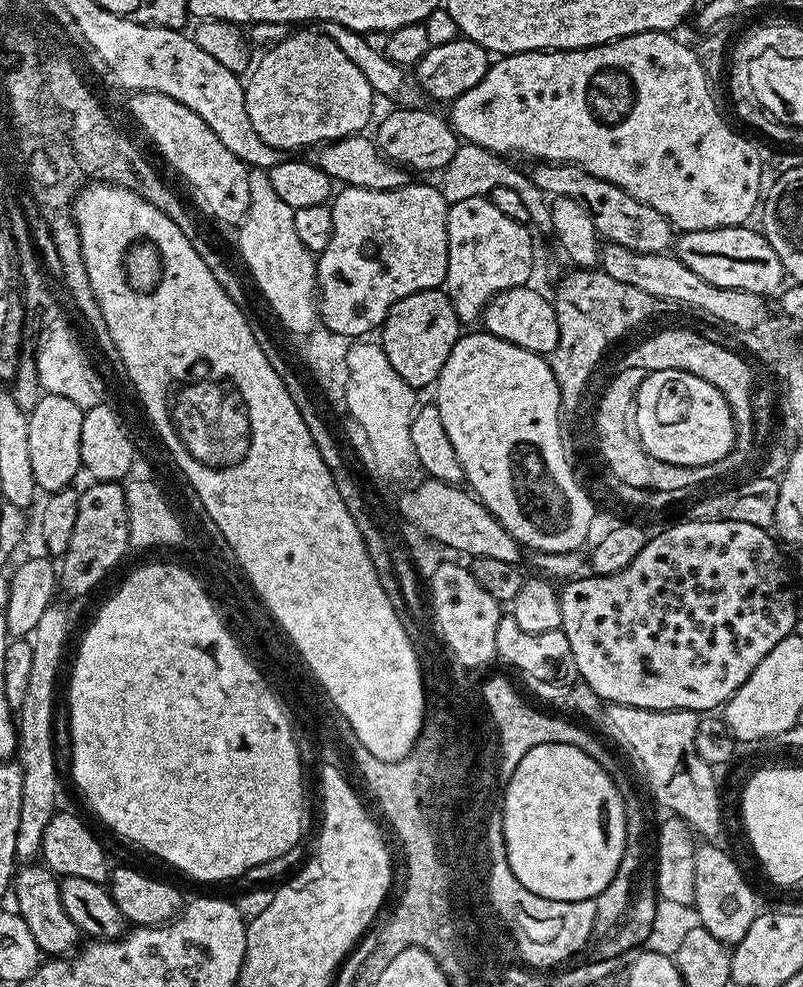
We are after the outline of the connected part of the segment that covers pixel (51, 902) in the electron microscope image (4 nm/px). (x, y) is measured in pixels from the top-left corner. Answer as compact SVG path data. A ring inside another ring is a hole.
M40 862L25 863L15 873L14 896L15 892L15 911L26 922L27 929L34 936L34 941L40 947L41 953L52 958L60 958L71 953L81 943L82 933L74 926L74 922L70 922L70 918L66 916L66 909L62 906L60 880L51 868Z

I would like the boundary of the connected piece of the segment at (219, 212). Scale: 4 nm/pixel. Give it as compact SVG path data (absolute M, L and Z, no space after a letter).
M156 92L133 93L129 98L130 112L134 119L140 123L140 128L146 135L152 139L152 144L168 159L168 164L200 195L200 200L221 220L224 224L239 225L244 219L244 215L248 213L250 206L250 182L248 181L249 169L234 154L230 154L230 150L226 150L226 146L222 146L222 142L218 142L218 134L214 134L214 130L210 130L210 126L206 126L206 122L202 122L202 118L198 118L198 114L194 114L194 110L190 110L186 106L176 102L176 100Z

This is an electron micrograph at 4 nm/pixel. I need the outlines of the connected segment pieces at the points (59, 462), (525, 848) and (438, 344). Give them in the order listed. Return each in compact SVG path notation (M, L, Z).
M41 395L38 406L28 413L30 426L30 470L34 470L37 489L51 494L69 487L76 475L81 475L80 443L85 409L74 406L70 398Z
M543 744L534 746L518 762L514 774L509 778L509 782L503 788L503 820L506 846L506 858L510 862L510 870L514 870L514 878L530 890L530 894L538 894L542 898L550 898L558 902L578 902L579 900L595 900L606 886L614 878L618 866L624 857L624 847L626 846L626 814L624 813L624 798L620 795L619 787L613 782L612 776L590 754L582 754L578 746L566 746L565 744Z
M431 288L399 300L388 312L380 334L378 340L386 358L390 358L390 366L394 366L412 388L423 390L427 384L428 387L435 385L442 366L446 366L446 358L450 358L450 350L454 350L462 335L462 325L447 291Z

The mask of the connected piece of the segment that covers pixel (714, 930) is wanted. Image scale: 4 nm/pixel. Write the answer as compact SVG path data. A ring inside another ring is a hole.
M704 842L696 849L694 858L694 909L699 915L697 920L701 927L713 934L724 944L735 946L746 936L751 922L758 915L756 896L748 885L746 877L740 873L738 865L732 861L728 852L719 848L719 843Z

